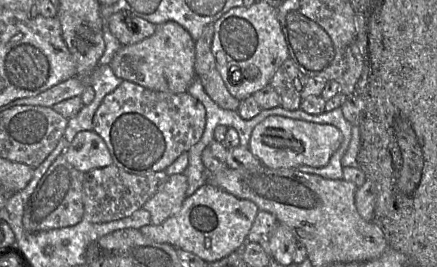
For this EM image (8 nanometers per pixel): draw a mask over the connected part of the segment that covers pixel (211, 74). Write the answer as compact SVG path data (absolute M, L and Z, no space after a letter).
M209 25L195 41L195 75L201 81L206 94L219 107L237 111L240 101L230 95L217 69L211 50L213 35L213 25Z

